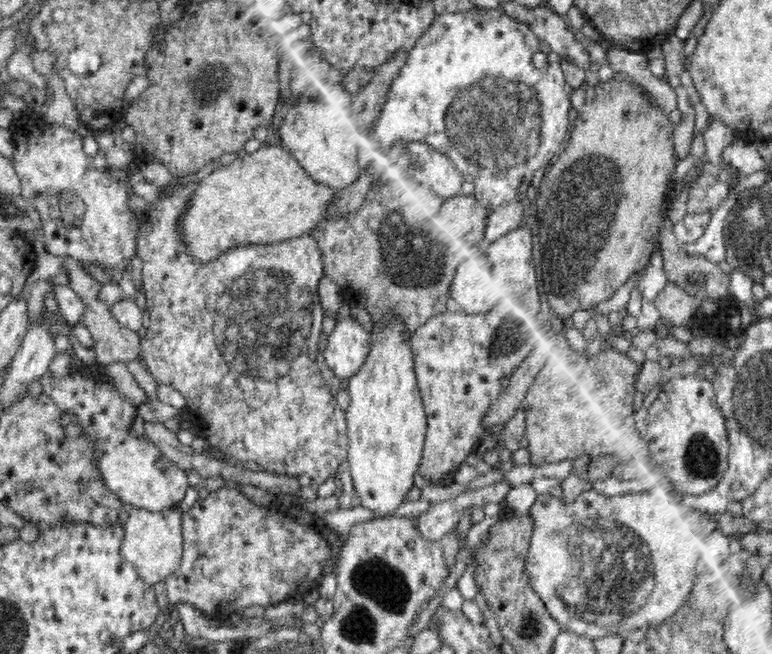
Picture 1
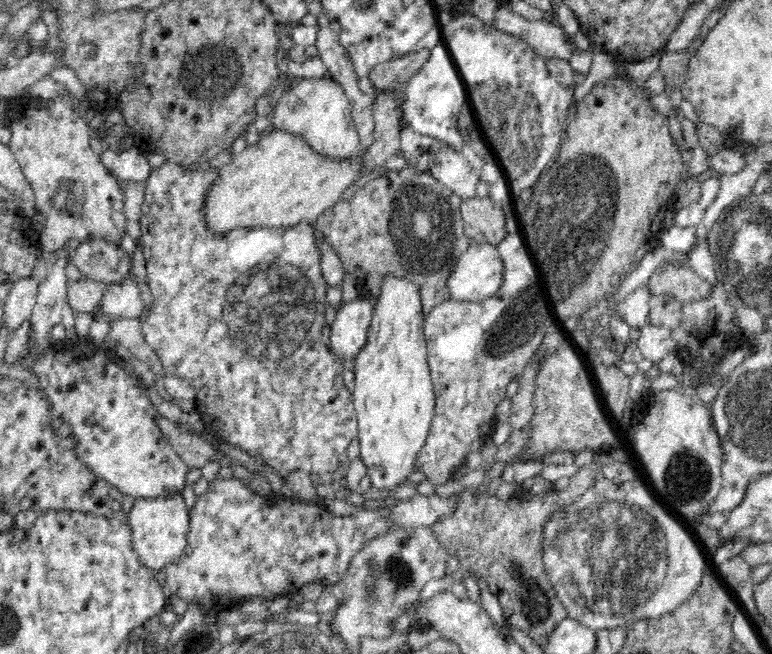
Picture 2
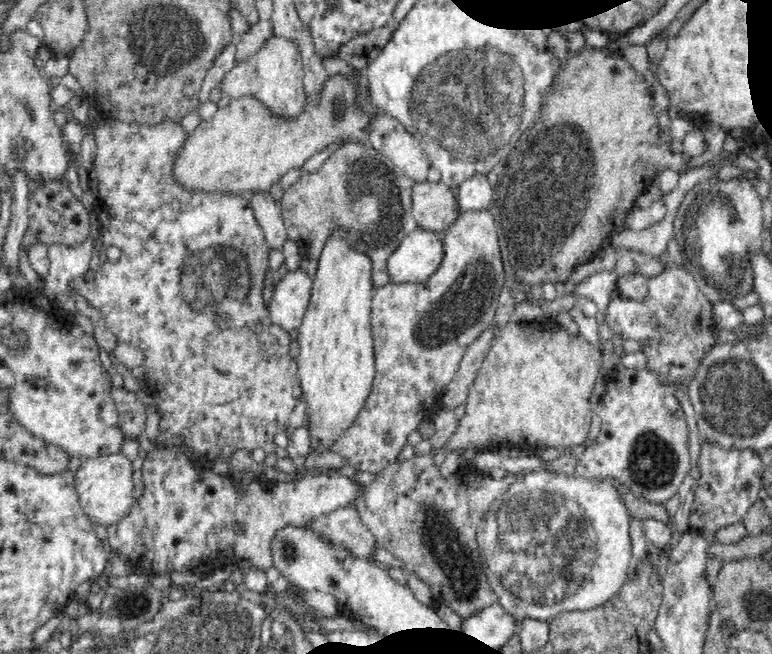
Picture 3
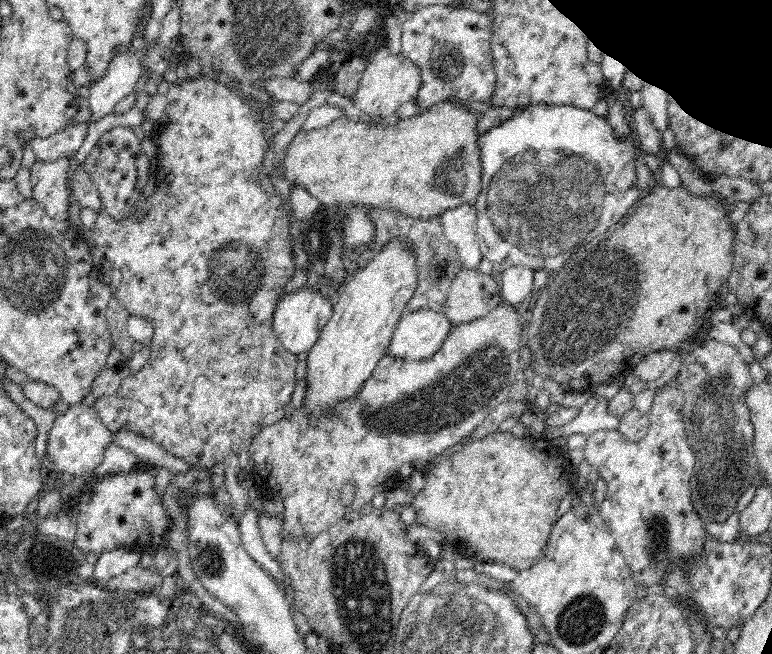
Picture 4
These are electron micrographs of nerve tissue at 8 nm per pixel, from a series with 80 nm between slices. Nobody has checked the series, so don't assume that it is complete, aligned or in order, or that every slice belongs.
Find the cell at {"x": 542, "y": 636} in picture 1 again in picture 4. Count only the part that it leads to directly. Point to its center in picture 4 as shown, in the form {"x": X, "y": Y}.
{"x": 354, "y": 581}

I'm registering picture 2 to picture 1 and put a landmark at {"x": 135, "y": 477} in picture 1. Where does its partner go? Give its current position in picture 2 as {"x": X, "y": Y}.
{"x": 136, "y": 469}

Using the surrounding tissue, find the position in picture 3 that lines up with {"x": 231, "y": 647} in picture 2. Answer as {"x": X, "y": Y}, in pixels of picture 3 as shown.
{"x": 166, "y": 614}

